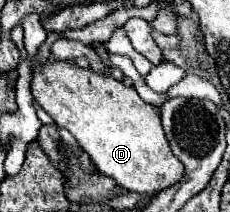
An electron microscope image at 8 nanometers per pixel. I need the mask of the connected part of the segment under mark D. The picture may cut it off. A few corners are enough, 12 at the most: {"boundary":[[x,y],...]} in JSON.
{"boundary":[[48,58],[36,102],[128,192],[182,180],[130,84]]}

